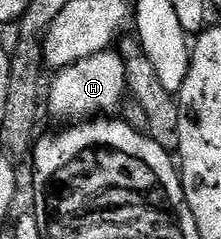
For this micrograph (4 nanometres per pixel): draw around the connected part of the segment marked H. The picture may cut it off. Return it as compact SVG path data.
M102 50L99 54L89 56L77 64L67 66L54 75L55 83L45 94L45 110L55 118L67 118L70 114L83 114L79 116L107 116L118 111L123 103L125 95L128 93L127 72L121 56L114 50Z

